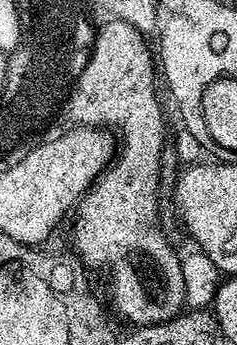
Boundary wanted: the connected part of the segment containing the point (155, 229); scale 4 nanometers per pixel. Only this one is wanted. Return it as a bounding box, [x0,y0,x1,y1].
[67,18,186,327]

